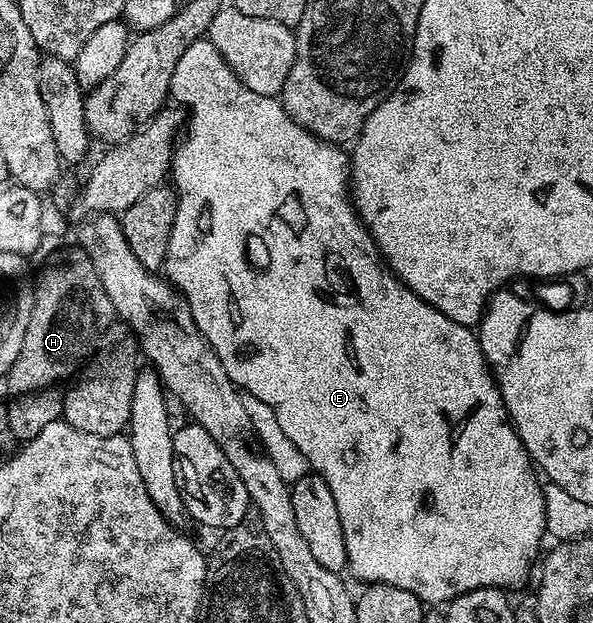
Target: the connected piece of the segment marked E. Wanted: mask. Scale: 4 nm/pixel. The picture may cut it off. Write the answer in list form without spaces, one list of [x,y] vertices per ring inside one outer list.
[[[209,39],[192,43],[192,47],[188,47],[188,51],[184,51],[184,55],[180,55],[180,63],[176,63],[176,71],[172,71],[170,97],[173,100],[178,100],[179,102],[175,102],[179,106],[187,107],[186,105],[190,105],[190,113],[188,109],[188,124],[184,129],[185,136],[177,142],[172,154],[172,181],[174,177],[172,185],[178,195],[178,206],[176,207],[176,219],[172,223],[172,239],[168,239],[168,255],[164,266],[165,276],[188,303],[196,327],[204,335],[204,339],[212,347],[212,351],[216,351],[228,379],[232,379],[232,383],[243,394],[256,395],[256,399],[264,399],[264,403],[268,403],[268,407],[274,409],[276,420],[279,421],[281,429],[287,433],[288,439],[292,439],[292,443],[296,443],[296,447],[300,447],[300,455],[304,455],[304,459],[308,459],[311,470],[322,474],[322,478],[328,483],[328,488],[332,491],[332,499],[336,499],[336,511],[340,511],[340,527],[344,527],[344,547],[348,551],[346,564],[349,572],[354,572],[362,580],[362,583],[381,583],[392,587],[404,587],[404,591],[412,591],[412,595],[419,597],[427,606],[439,605],[439,607],[455,601],[460,595],[464,595],[468,591],[476,591],[477,589],[511,591],[510,589],[516,588],[517,585],[524,584],[530,577],[530,568],[533,567],[534,560],[536,560],[535,565],[539,560],[538,548],[542,545],[542,537],[547,536],[544,495],[542,494],[543,482],[536,472],[534,462],[530,460],[520,435],[514,429],[514,424],[510,422],[506,404],[500,395],[498,385],[494,381],[494,372],[490,370],[490,365],[486,362],[486,356],[478,342],[477,332],[471,326],[461,325],[448,319],[448,315],[436,311],[424,299],[420,299],[420,295],[416,295],[402,281],[399,281],[396,274],[382,260],[382,255],[378,252],[372,235],[366,229],[366,225],[358,218],[358,211],[354,207],[350,186],[351,162],[348,160],[347,150],[343,146],[335,145],[332,141],[320,139],[315,133],[310,133],[304,127],[300,127],[300,123],[296,123],[286,114],[278,97],[256,95],[256,91],[249,89],[230,70],[228,63],[220,55],[220,51],[216,51],[216,47]]]

